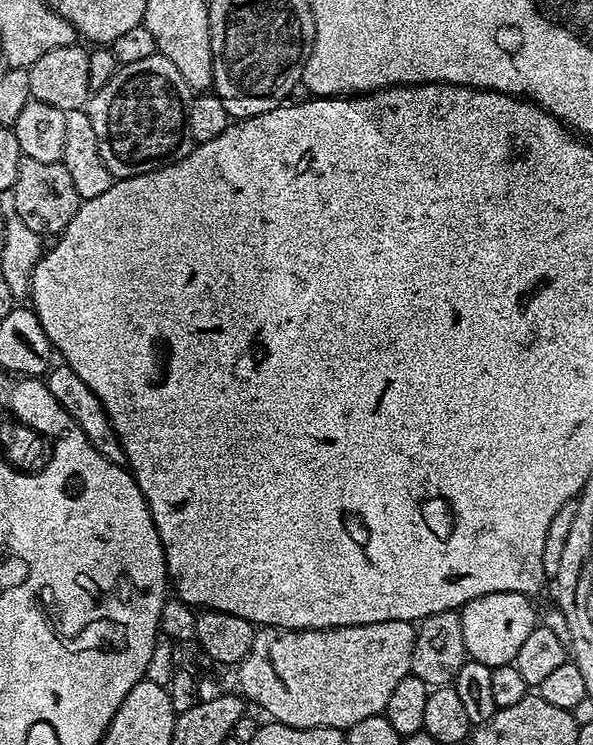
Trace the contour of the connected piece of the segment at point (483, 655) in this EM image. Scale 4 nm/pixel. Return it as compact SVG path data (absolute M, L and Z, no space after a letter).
M495 592L474 598L459 609L462 642L466 642L467 659L482 662L487 668L500 667L515 661L522 642L538 626L533 601L517 592Z

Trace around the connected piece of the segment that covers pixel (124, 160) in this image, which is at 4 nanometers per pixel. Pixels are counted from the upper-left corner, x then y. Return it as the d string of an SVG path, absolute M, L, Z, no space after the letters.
M159 54L139 62L119 65L110 82L91 93L86 111L94 125L94 134L98 134L98 150L102 154L102 162L106 162L113 178L125 180L153 172L165 168L169 162L184 155L190 144L188 106L193 95L186 78L182 78L180 71L174 67L174 62Z

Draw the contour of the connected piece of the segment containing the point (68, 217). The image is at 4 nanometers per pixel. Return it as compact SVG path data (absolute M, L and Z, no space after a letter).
M21 156L18 166L18 178L12 187L14 194L14 210L18 210L18 218L34 230L41 238L59 237L66 226L78 214L82 203L78 189L74 187L74 181L70 179L70 173L61 162L38 162L35 158Z

